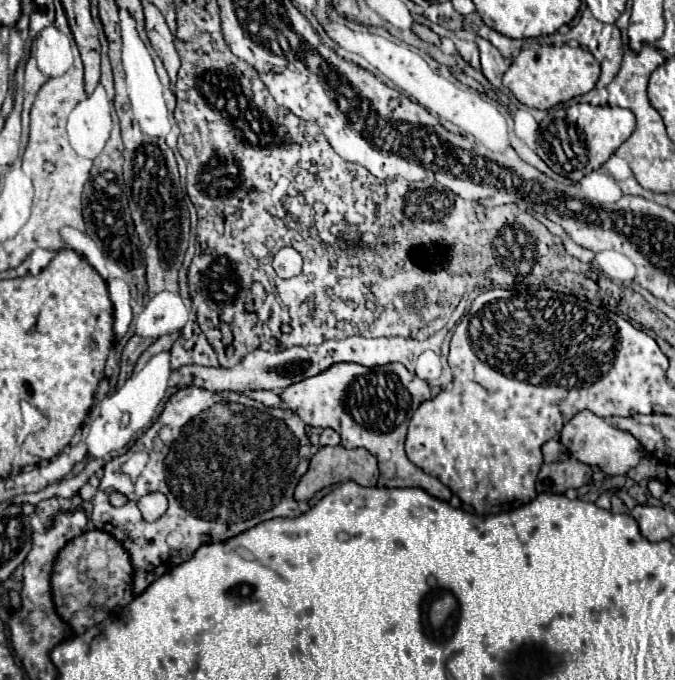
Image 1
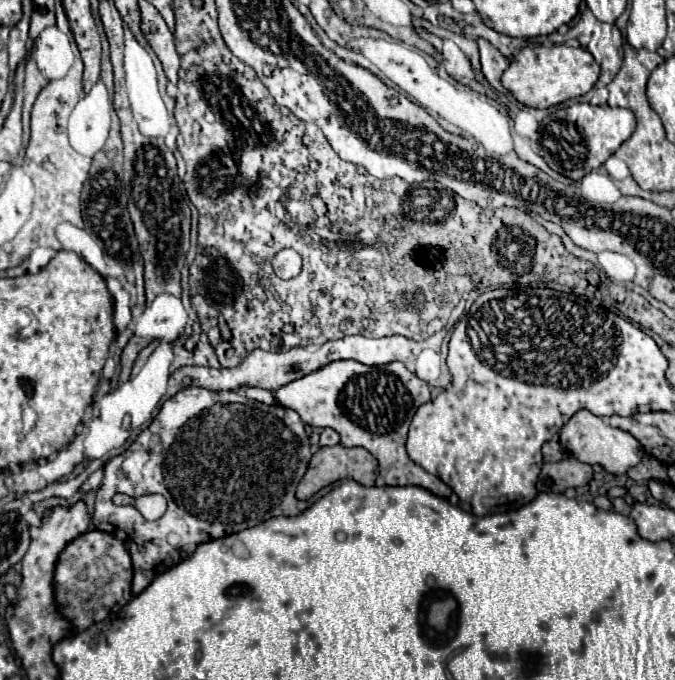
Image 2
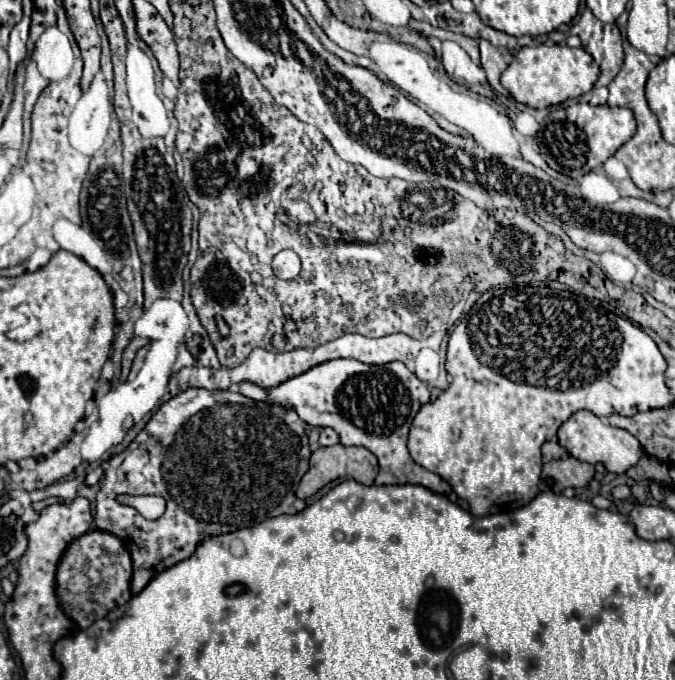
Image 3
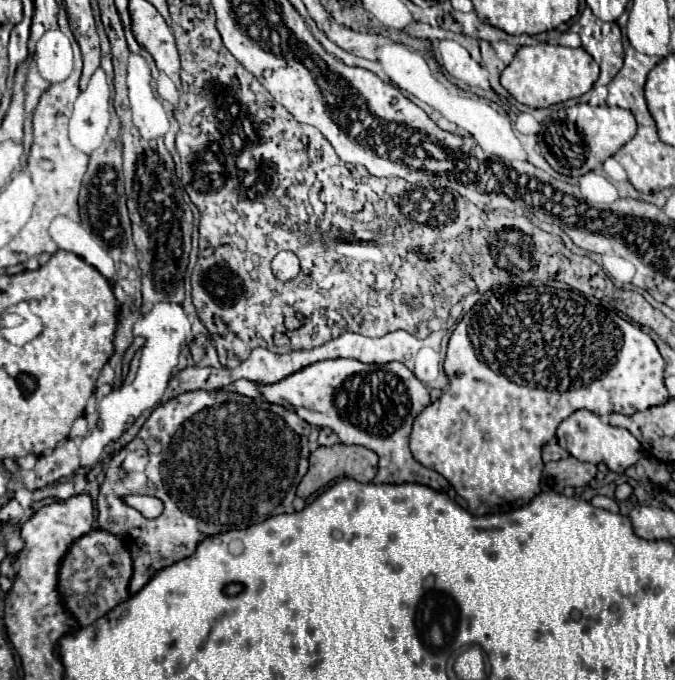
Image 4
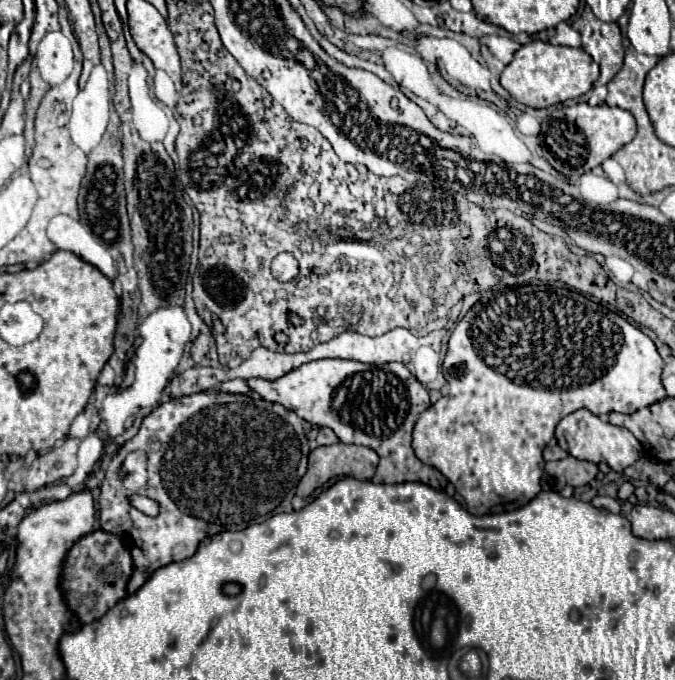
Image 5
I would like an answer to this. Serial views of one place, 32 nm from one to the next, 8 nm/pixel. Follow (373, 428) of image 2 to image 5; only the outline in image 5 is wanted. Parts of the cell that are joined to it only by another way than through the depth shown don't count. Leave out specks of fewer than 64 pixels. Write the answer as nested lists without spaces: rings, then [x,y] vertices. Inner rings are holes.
[[[314,360],[290,370],[278,380],[250,378],[248,388],[268,402],[278,402],[314,426],[332,428],[344,444],[360,444],[378,452],[380,464],[372,482],[400,484],[422,482],[444,490],[446,478],[432,466],[416,458],[412,450],[412,430],[418,416],[430,406],[428,390],[408,372],[402,362],[382,366],[354,360]]]

